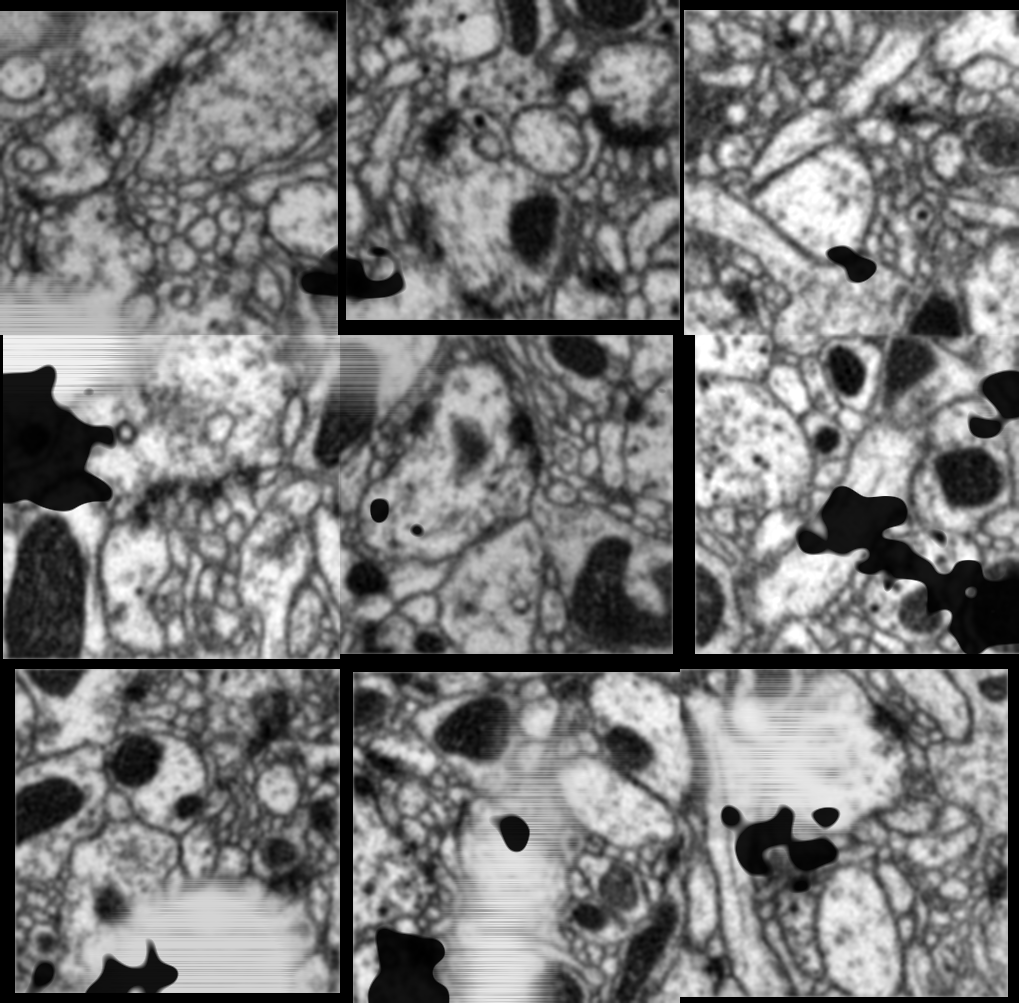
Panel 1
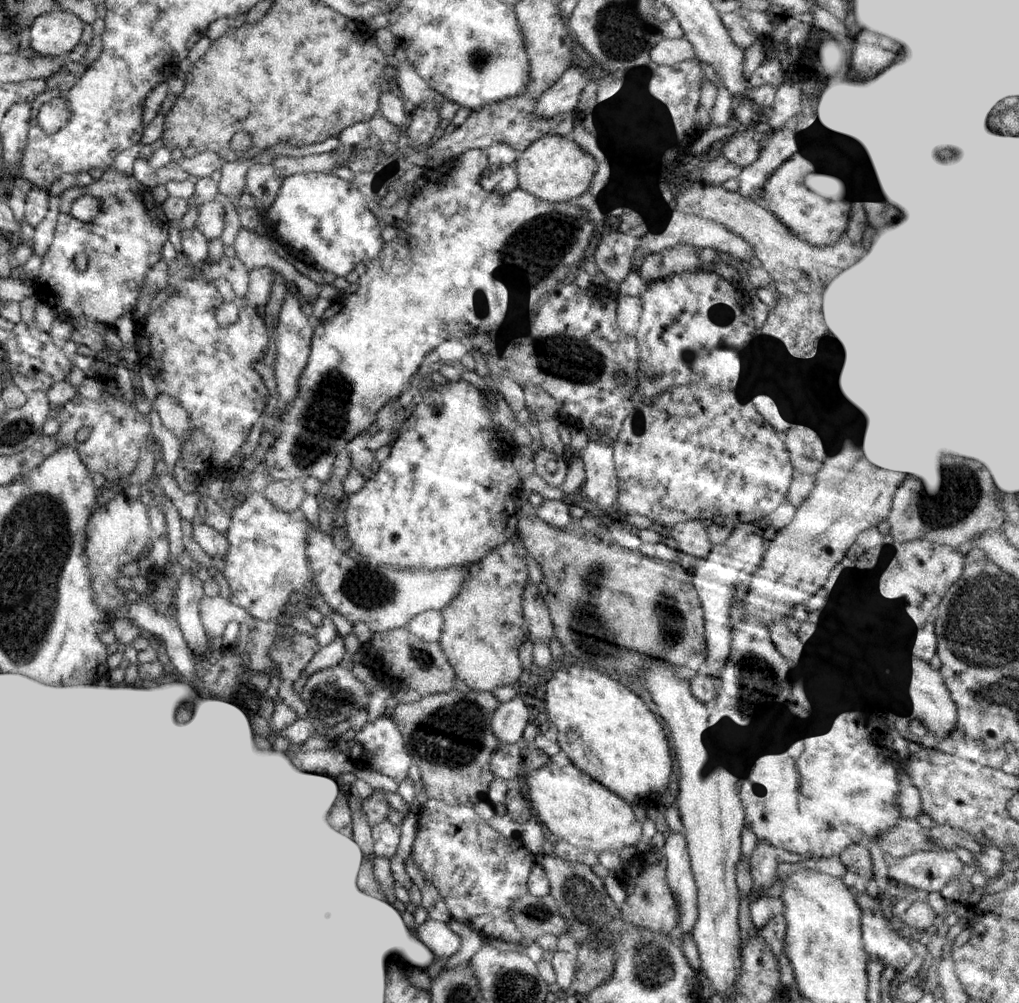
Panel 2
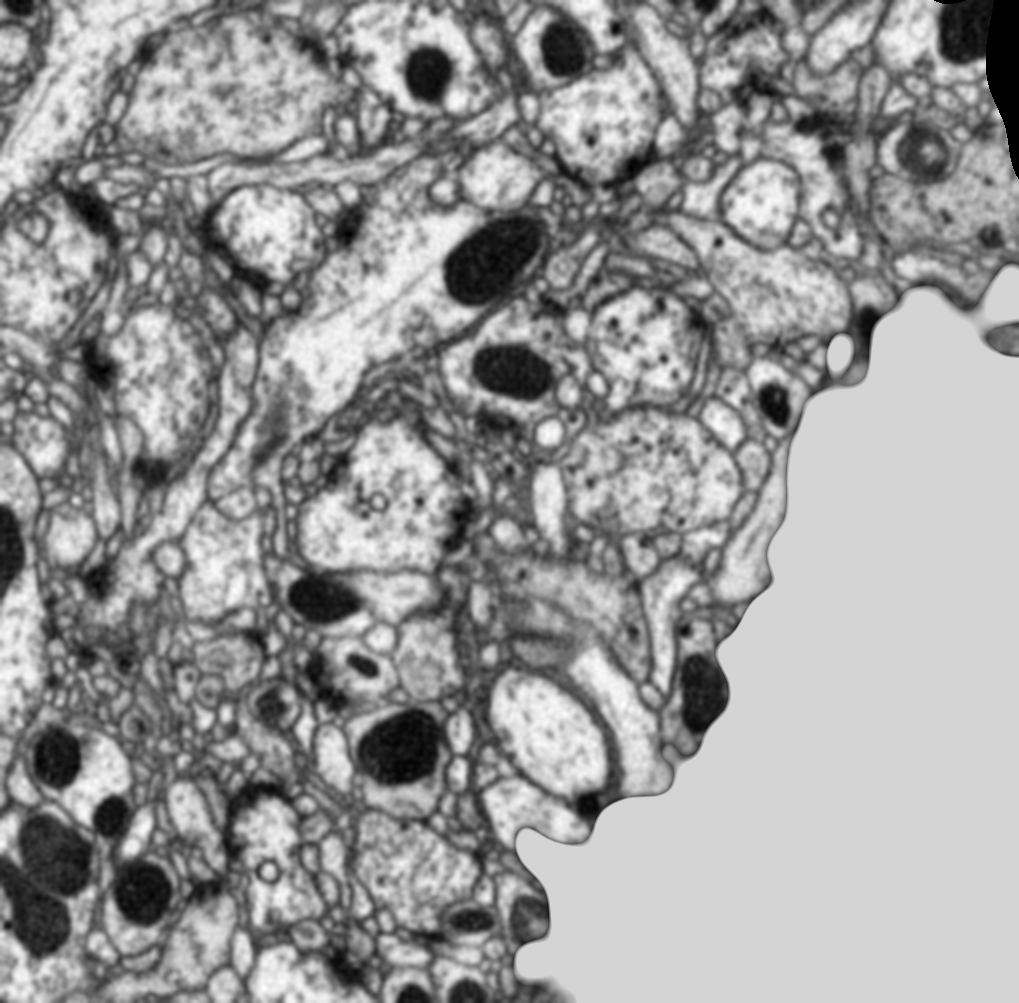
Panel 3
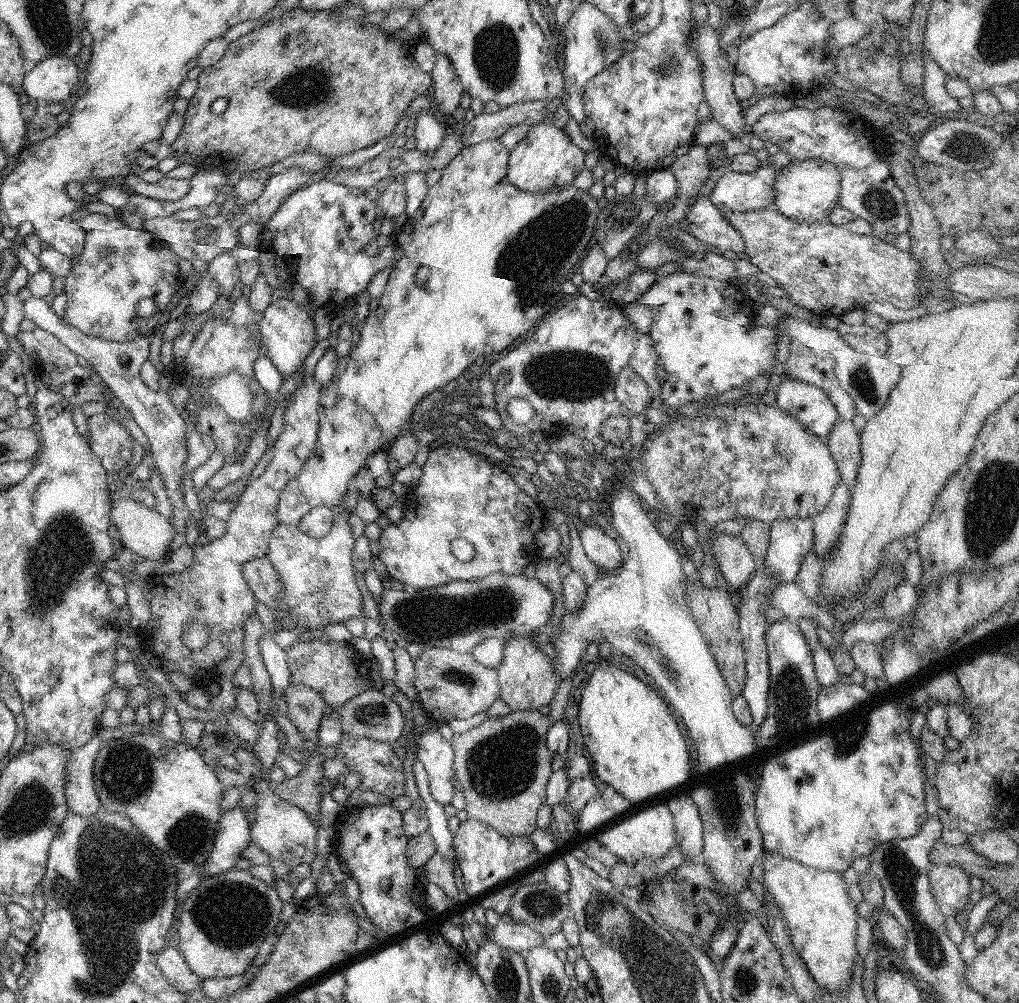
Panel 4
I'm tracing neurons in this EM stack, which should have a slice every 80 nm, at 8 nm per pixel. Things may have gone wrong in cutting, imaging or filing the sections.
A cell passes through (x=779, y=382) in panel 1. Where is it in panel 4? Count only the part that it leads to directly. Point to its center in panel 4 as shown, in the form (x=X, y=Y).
(x=808, y=404)

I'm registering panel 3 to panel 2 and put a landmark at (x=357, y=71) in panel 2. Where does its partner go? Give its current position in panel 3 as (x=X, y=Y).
(x=302, y=83)

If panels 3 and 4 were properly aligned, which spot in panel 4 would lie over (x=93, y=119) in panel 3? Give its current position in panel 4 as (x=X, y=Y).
(x=141, y=141)

